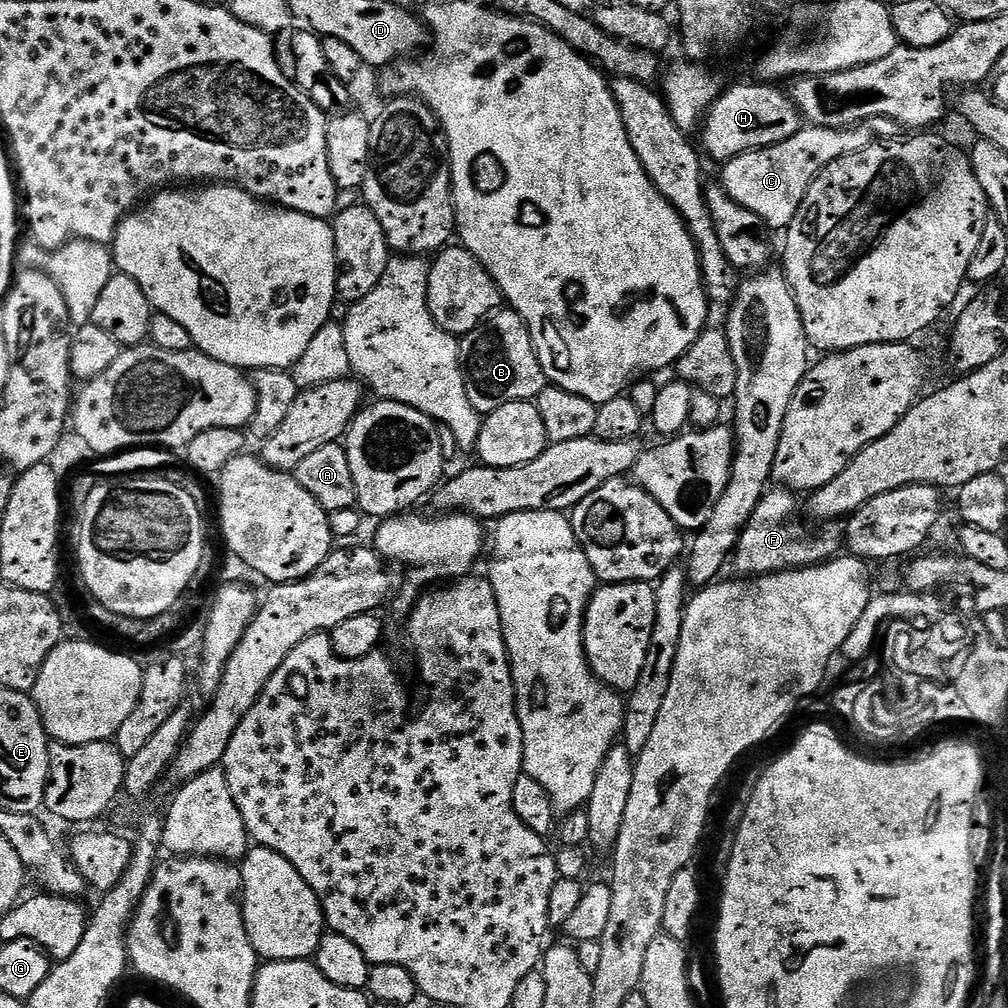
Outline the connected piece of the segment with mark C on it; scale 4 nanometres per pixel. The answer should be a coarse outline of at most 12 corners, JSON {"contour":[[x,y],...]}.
{"contour":[[901,125],[804,126],[723,165],[722,186],[784,230],[822,169]]}

